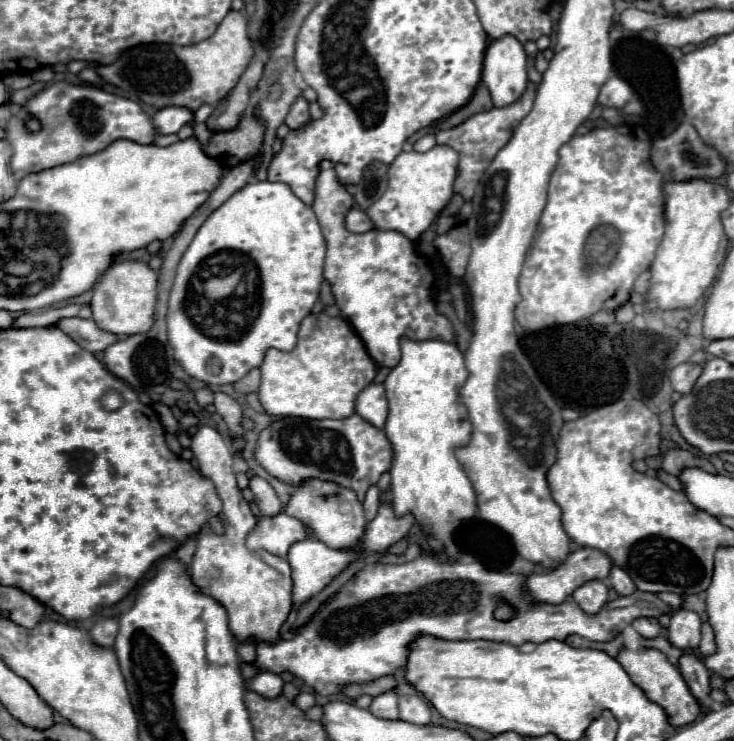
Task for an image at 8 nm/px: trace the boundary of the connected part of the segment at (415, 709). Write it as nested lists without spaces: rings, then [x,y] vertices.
[[[410,694],[410,696],[400,696],[400,718],[404,722],[410,724],[430,724],[430,706],[428,702],[418,696],[418,694]]]

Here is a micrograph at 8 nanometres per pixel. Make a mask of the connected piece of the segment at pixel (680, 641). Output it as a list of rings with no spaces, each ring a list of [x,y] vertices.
[[[678,610],[670,618],[666,638],[676,648],[698,648],[700,644],[700,616],[692,610]]]

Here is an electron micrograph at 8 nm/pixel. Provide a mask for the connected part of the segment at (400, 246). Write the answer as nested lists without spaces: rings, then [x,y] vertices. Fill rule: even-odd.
[[[324,162],[324,166],[320,166],[320,178],[316,182],[316,202],[312,206],[328,244],[324,278],[332,286],[340,316],[348,320],[360,334],[374,362],[388,368],[396,366],[396,362],[400,362],[402,336],[410,336],[416,340],[456,340],[450,320],[438,314],[434,308],[430,290],[434,276],[426,260],[414,252],[412,240],[404,238],[400,232],[368,230],[364,234],[352,234],[344,230],[344,214],[352,208],[352,204],[352,196],[344,186],[340,186],[340,182],[336,182],[332,166]]]

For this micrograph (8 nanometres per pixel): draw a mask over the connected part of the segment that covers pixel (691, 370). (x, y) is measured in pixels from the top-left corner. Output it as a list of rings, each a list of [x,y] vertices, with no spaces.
[[[680,364],[680,366],[676,366],[674,370],[670,370],[668,378],[670,378],[672,388],[674,388],[678,394],[686,396],[686,394],[692,392],[692,386],[694,386],[694,382],[698,380],[700,374],[702,374],[702,366],[700,366],[700,364]]]

